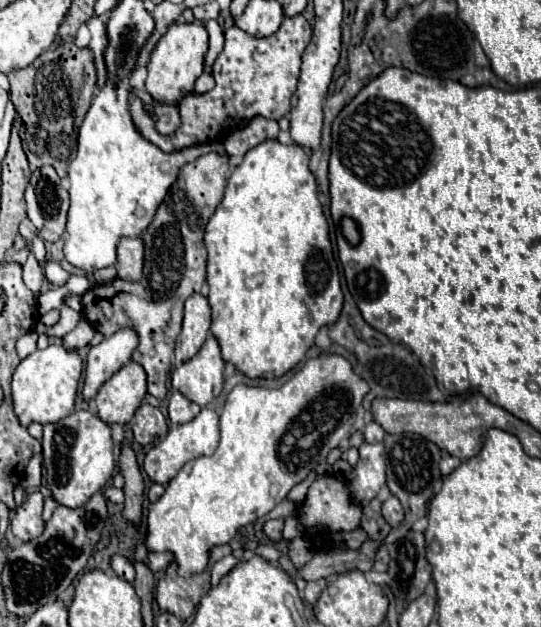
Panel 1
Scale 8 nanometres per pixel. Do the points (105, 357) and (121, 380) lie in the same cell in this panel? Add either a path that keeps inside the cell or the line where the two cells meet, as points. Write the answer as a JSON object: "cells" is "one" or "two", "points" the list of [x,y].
{"cells":"two","points":[[92,403],[98,389],[116,371],[122,369],[124,365],[127,365],[132,360]]}

